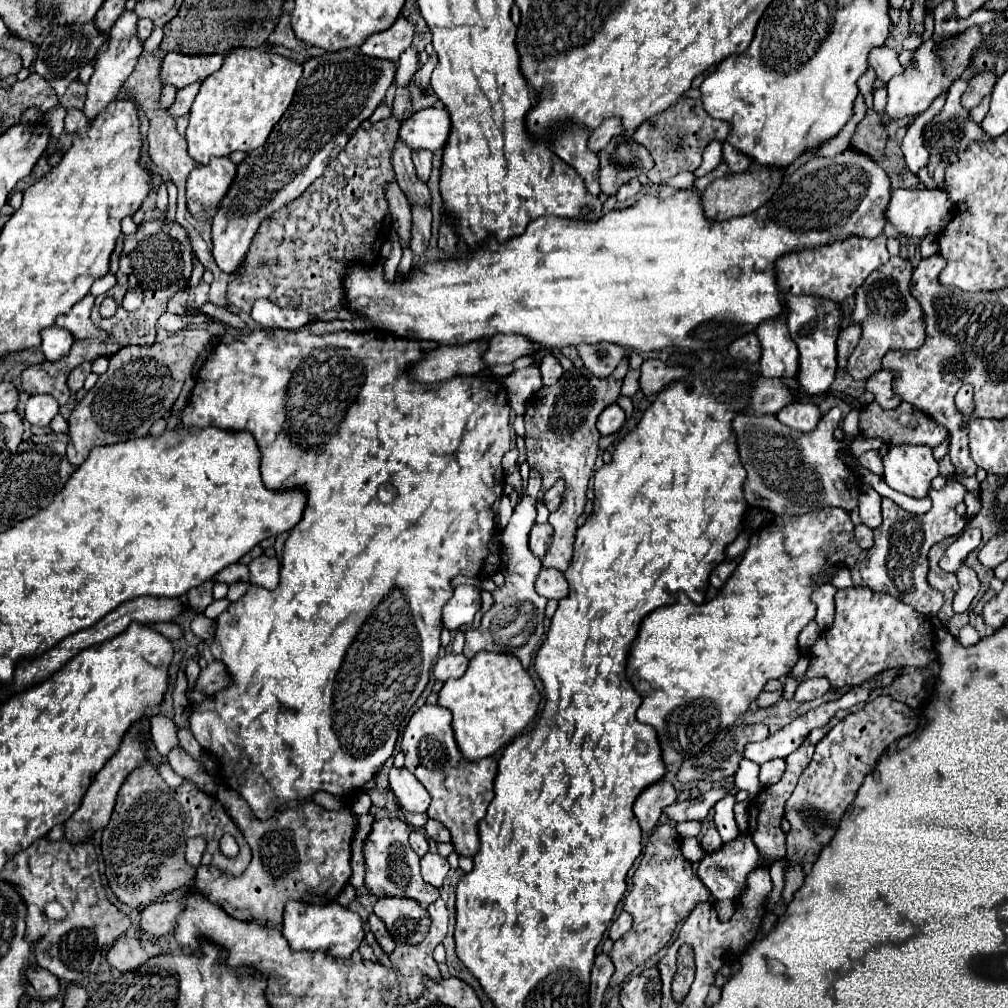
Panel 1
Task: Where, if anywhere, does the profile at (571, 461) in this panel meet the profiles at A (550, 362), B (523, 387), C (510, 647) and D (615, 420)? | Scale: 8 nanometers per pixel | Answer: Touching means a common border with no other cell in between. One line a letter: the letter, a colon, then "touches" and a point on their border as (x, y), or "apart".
A: touches (555, 382)
B: touches (530, 397)
C: touches (541, 476)
D: touches (599, 416)

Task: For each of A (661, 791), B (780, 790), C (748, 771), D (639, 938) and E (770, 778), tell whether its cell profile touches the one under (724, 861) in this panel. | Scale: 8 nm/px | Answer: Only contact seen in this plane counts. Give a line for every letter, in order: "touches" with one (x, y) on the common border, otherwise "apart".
A: apart
B: touches (756, 847)
C: apart
D: touches (703, 883)
E: apart

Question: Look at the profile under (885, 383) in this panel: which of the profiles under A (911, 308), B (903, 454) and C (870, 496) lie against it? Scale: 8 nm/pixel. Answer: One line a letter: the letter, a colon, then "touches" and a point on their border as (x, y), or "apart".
A: touches (873, 374)
B: apart
C: apart

